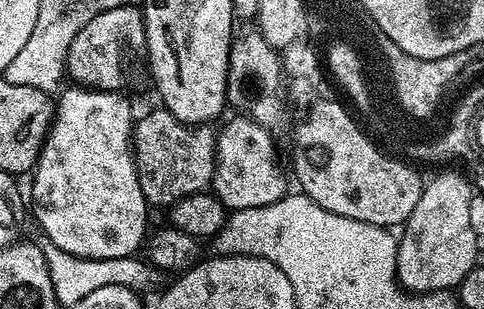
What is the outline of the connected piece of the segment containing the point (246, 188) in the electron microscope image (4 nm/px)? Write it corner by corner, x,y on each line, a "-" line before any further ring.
235,115
235,120
230,120
223,126
222,132
217,133
217,160
214,166
214,179
212,192
226,210
239,208
259,208
274,204
277,200
287,195
288,188
282,180
282,168
278,165
278,152
274,149
274,140
270,137
269,127
257,124
249,115

